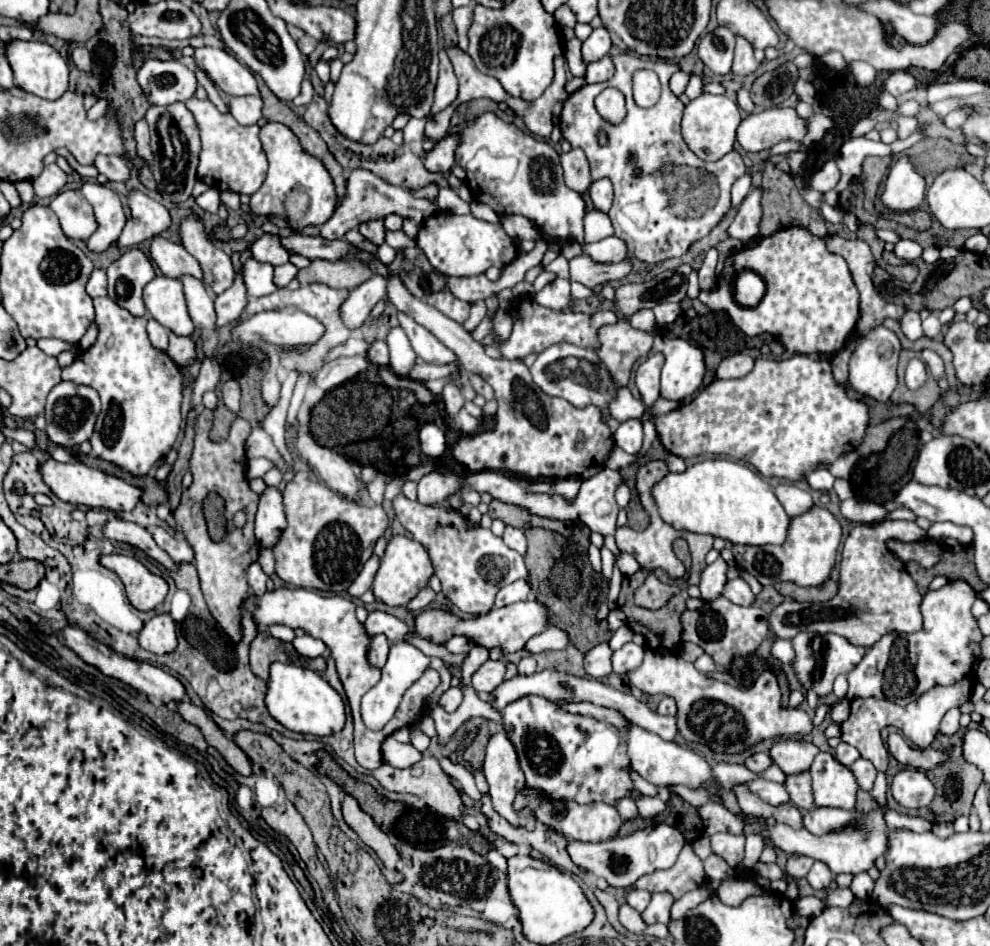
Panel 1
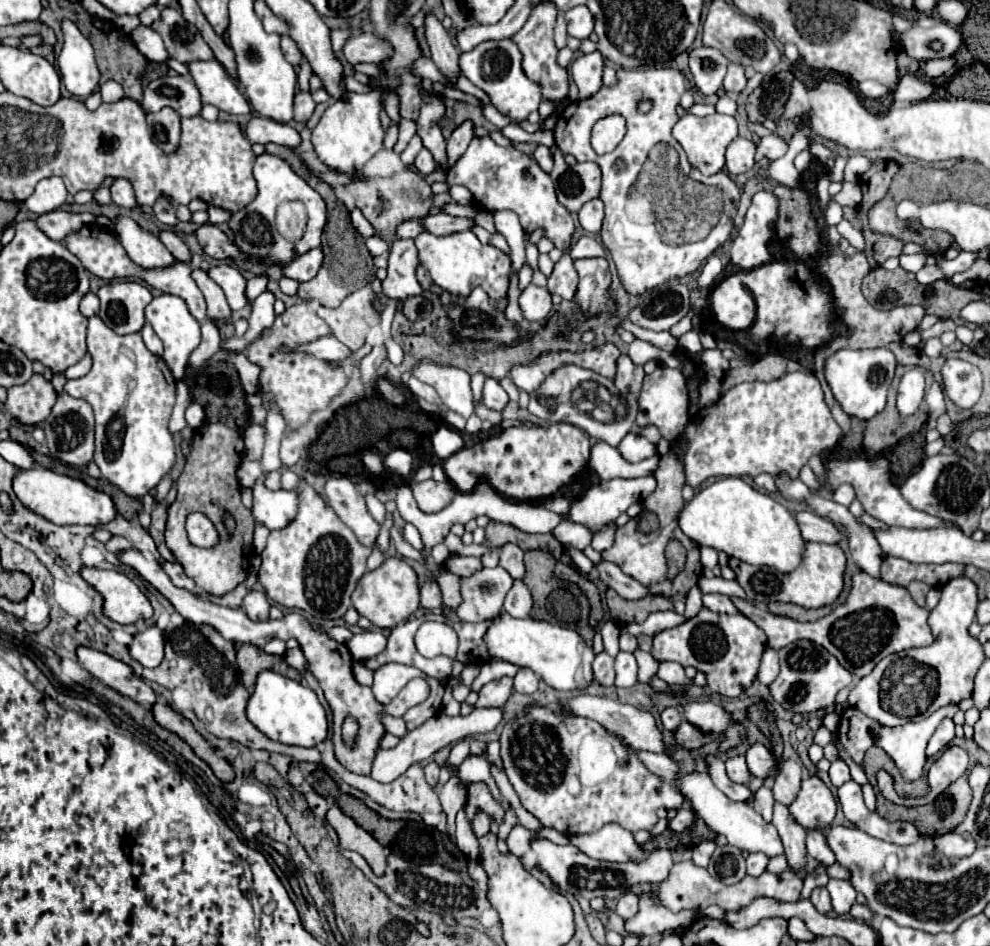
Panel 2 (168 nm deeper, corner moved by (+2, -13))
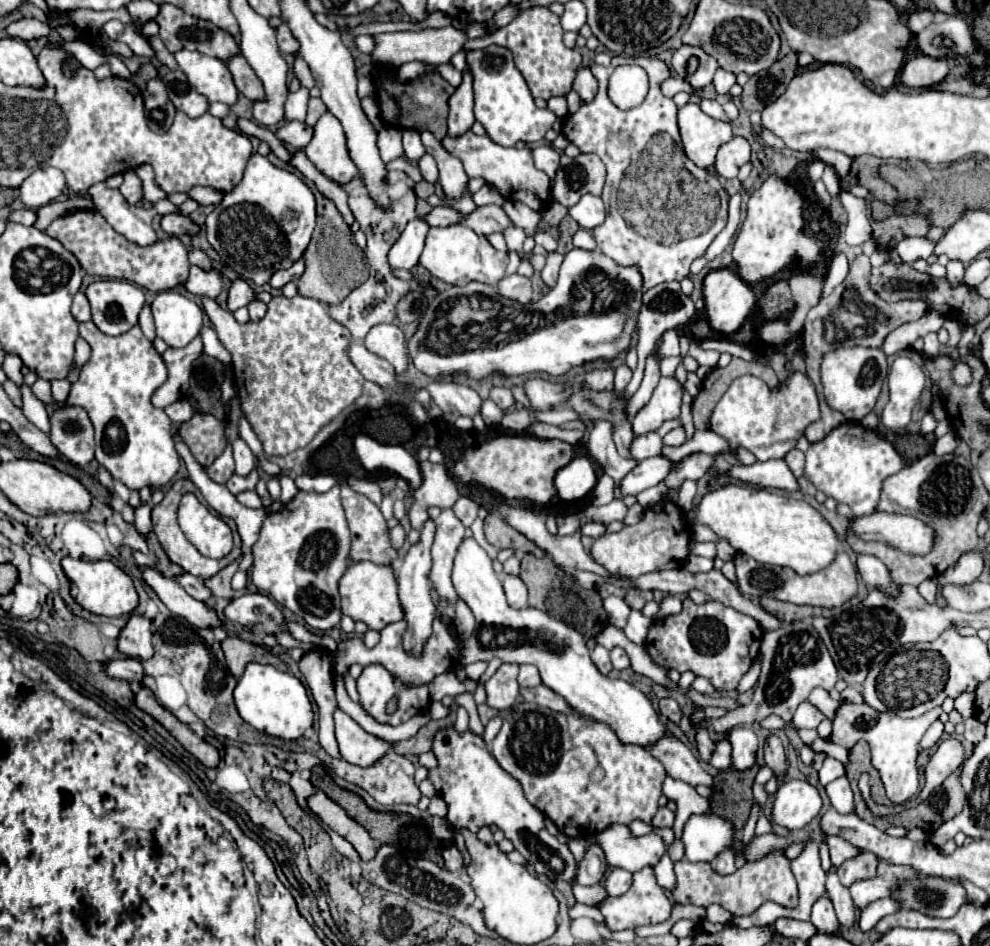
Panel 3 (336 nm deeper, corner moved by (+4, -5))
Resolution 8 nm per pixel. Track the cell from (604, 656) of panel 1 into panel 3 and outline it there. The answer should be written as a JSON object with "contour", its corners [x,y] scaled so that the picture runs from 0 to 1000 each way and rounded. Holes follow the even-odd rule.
{"contour":[[[602,682],[602,686],[598,688],[598,699],[604,705],[604,709],[608,714],[614,714],[618,709],[618,701],[616,701],[616,688],[608,682]]]}

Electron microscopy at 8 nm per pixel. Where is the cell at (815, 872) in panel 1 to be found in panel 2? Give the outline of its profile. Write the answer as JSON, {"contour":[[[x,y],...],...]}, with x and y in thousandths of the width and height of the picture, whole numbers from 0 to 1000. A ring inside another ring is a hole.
{"contour":[[[826,938],[820,942],[820,948],[818,948],[820,957],[824,959],[824,963],[830,963],[830,967],[838,965],[840,963],[840,957],[838,957],[838,946],[834,942],[834,938]]]}

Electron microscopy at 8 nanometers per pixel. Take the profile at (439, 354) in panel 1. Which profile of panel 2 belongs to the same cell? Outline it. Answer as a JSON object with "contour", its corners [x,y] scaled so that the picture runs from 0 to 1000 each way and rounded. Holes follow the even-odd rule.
{"contour":[[[426,382],[418,396],[436,407],[444,418],[451,432],[473,443],[479,437],[479,422],[475,411],[475,396],[463,388],[446,388],[436,382]]]}

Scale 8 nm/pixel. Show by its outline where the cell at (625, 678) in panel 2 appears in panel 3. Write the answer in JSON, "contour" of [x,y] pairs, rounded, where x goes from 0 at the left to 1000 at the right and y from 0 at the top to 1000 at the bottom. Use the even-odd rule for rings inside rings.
{"contour":[[[620,684],[616,688],[616,697],[618,697],[620,707],[634,707],[636,705],[636,697],[634,697],[634,692],[632,692],[632,688],[628,684]]]}

